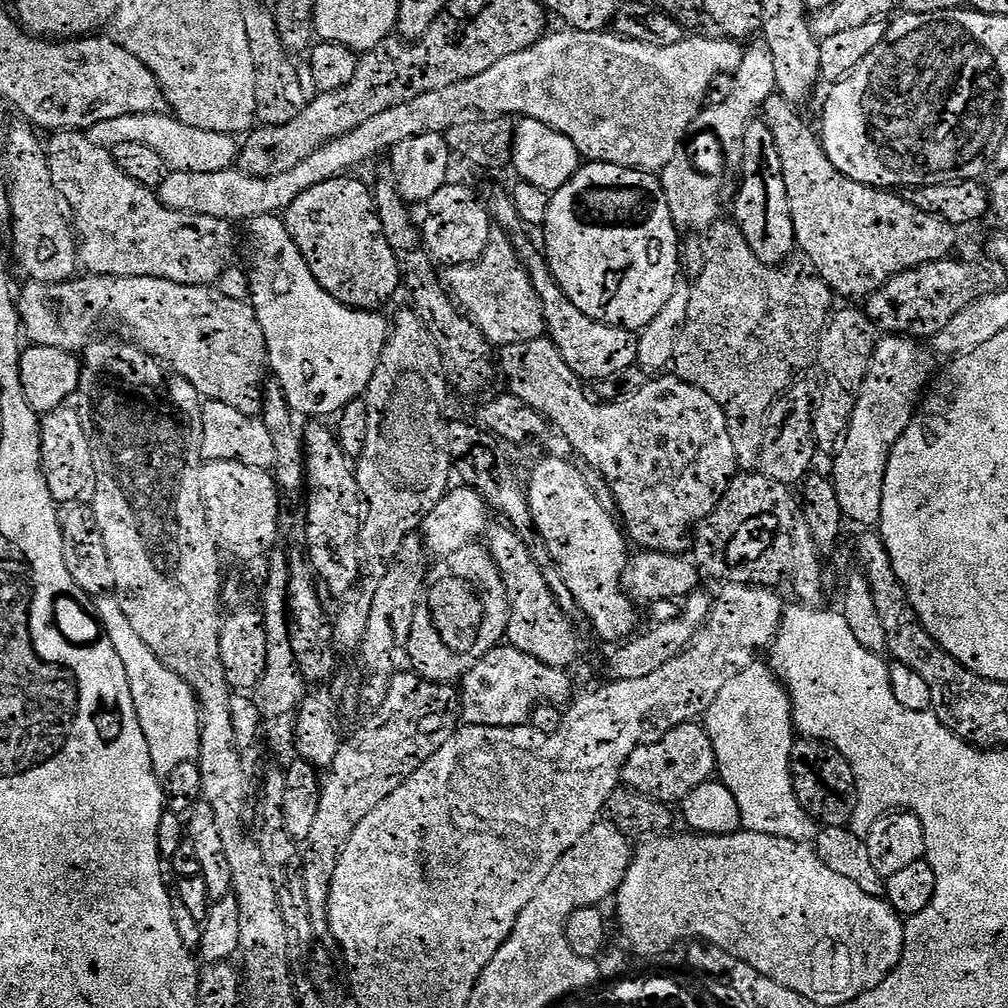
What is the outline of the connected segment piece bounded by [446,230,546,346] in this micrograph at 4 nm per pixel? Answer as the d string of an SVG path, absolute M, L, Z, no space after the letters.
M500 230L493 231L490 242L473 264L457 264L447 269L446 287L457 305L482 330L493 346L521 344L545 335L542 302L530 282L528 272L511 239Z

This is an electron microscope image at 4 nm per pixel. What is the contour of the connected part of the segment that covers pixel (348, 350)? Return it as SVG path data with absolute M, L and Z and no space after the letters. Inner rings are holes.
M279 215L255 216L247 221L248 228L248 264L246 263L248 281L251 284L250 303L256 312L258 322L262 326L266 360L276 367L275 379L286 390L292 387L305 388L308 392L287 393L288 407L297 417L312 416L308 418L335 417L344 411L350 401L363 397L368 390L368 384L374 378L374 370L380 361L384 343L388 340L390 331L389 321L383 320L376 310L361 310L347 308L338 302L310 274L310 266L306 266L306 258L302 258L302 250L290 238L290 230L284 225ZM292 352L308 352L300 360L300 365L292 365Z

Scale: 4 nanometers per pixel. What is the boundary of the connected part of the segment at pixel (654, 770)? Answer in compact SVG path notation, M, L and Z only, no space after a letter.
M699 723L679 724L671 732L665 732L656 741L639 744L630 754L622 773L622 780L627 787L635 792L660 800L664 796L673 796L677 802L683 801L694 786L702 786L702 782L713 779L717 771L716 755L712 739L708 737Z

